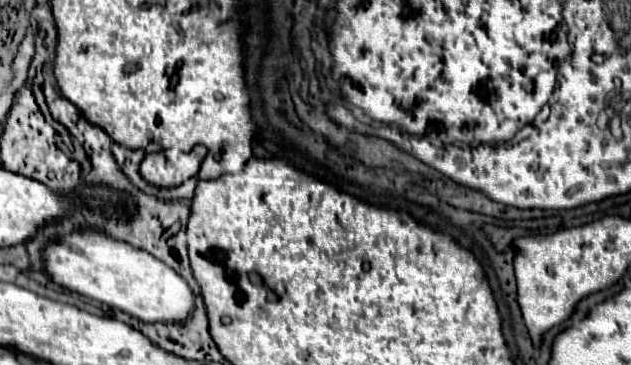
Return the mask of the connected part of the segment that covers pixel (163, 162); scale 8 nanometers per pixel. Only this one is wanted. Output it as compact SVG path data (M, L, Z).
M194 146L188 154L178 156L178 158L166 156L164 150L160 150L160 152L146 154L146 158L142 160L140 172L150 184L172 188L172 186L180 186L184 180L196 176L204 156L206 156L204 146Z

